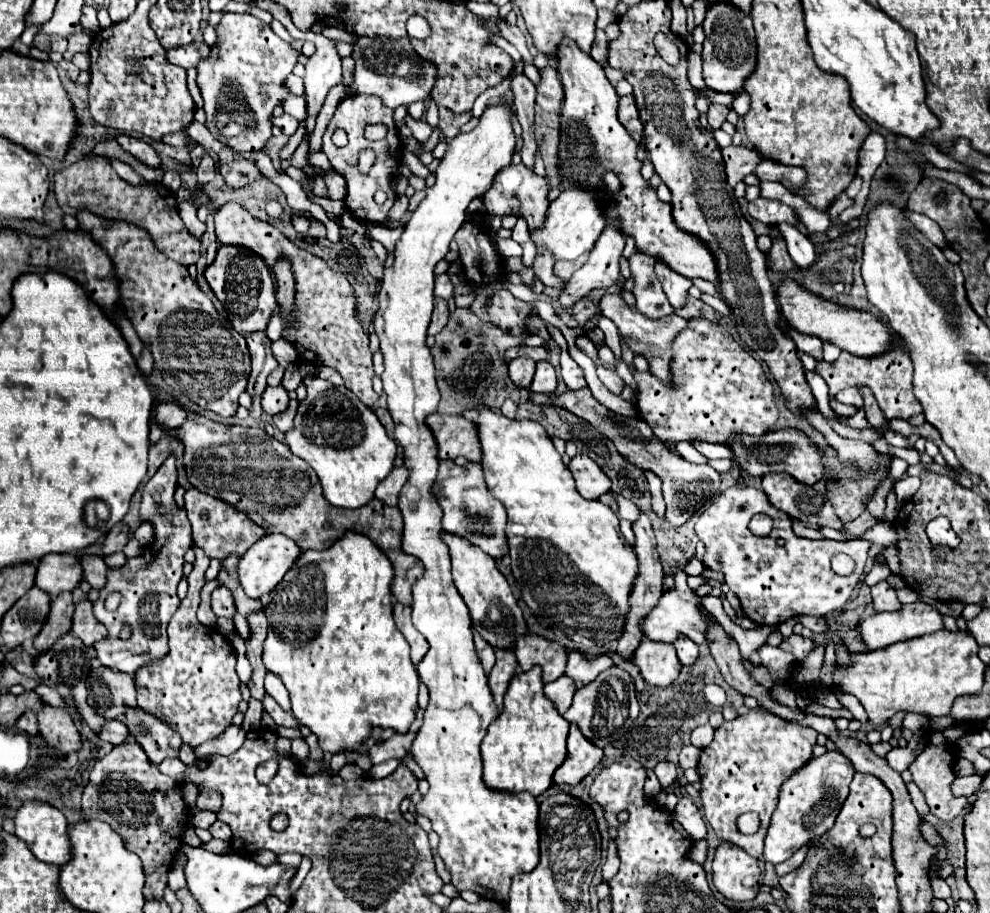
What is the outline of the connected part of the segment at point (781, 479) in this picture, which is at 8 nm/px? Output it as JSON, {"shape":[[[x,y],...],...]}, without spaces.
{"shape":[[[768,473],[762,477],[762,489],[768,495],[770,503],[788,513],[790,517],[816,523],[816,527],[834,527],[842,529],[844,525],[836,517],[830,501],[816,489],[798,483],[788,473]]]}

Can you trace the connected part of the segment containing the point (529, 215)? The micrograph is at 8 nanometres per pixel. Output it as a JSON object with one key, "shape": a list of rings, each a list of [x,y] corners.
{"shape":[[[524,163],[502,169],[486,195],[496,195],[490,203],[500,203],[506,209],[504,213],[508,213],[508,207],[518,207],[518,215],[526,219],[529,231],[542,227],[550,205],[546,179],[528,171]]]}

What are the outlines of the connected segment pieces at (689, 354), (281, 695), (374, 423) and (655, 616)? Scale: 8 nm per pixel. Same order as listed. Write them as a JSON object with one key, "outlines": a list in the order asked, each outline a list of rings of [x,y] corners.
{"outlines":[[[[694,317],[690,325],[672,341],[670,359],[670,383],[660,381],[650,369],[638,371],[630,367],[636,379],[636,411],[642,421],[652,427],[652,433],[664,443],[666,449],[676,449],[678,441],[706,441],[706,443],[726,443],[736,435],[764,435],[774,429],[778,421],[778,407],[774,401],[774,387],[764,375],[762,365],[718,323]]],[[[266,673],[266,693],[270,693],[278,705],[292,715],[292,709],[290,709],[290,701],[288,701],[288,691],[284,687],[284,683],[274,675],[274,673]]],[[[318,377],[306,381],[308,395],[298,405],[294,429],[286,431],[286,445],[320,477],[328,503],[358,509],[374,497],[376,485],[390,473],[396,459],[396,441],[390,439],[376,413],[350,389],[330,385]]],[[[682,569],[676,571],[674,581],[676,581],[676,587],[662,593],[658,605],[642,619],[640,629],[642,629],[644,637],[652,639],[652,641],[672,643],[676,639],[676,635],[682,633],[682,635],[688,635],[694,643],[702,645],[702,643],[706,643],[706,639],[704,639],[706,623],[704,623],[704,615],[700,611],[700,597],[686,585],[686,573]]]]}

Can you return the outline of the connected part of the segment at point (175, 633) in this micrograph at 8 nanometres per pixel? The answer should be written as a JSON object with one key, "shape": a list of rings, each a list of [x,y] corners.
{"shape":[[[196,545],[192,549],[196,561],[192,573],[188,575],[188,593],[168,625],[170,651],[164,657],[140,667],[134,673],[134,681],[138,691],[138,707],[164,719],[174,731],[180,733],[184,743],[198,747],[200,743],[220,735],[232,723],[242,695],[240,679],[236,675],[234,647],[216,629],[210,629],[196,619],[200,589],[206,583],[204,573],[210,559]]]}

